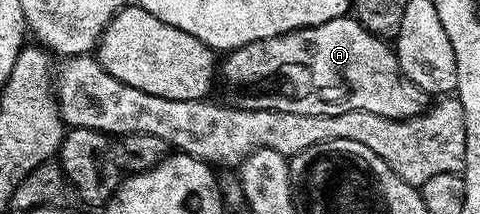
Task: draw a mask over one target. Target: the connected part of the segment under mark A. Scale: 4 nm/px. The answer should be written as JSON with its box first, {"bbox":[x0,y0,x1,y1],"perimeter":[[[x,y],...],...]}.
{"bbox":[217,17,403,119],"perimeter":[[[344,17],[325,21],[321,25],[313,25],[305,29],[290,31],[277,37],[269,37],[261,41],[253,41],[241,45],[235,51],[226,52],[222,56],[217,67],[217,79],[223,83],[222,97],[230,106],[241,110],[273,110],[281,113],[309,113],[310,115],[336,115],[337,113],[349,113],[350,111],[364,111],[365,113],[377,113],[377,117],[389,117],[390,119],[403,119],[403,79],[399,75],[403,72],[399,64],[399,58],[395,55],[392,44],[388,40],[381,39],[373,33],[365,30],[359,24],[358,18]]]}

